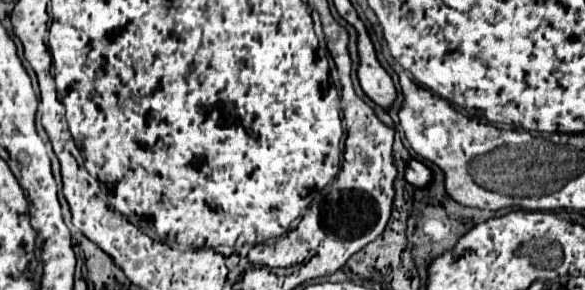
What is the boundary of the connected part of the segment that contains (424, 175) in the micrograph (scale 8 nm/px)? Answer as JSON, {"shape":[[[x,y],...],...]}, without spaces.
{"shape":[[[409,159],[405,165],[405,181],[415,187],[427,187],[431,181],[431,171],[417,159]]]}

